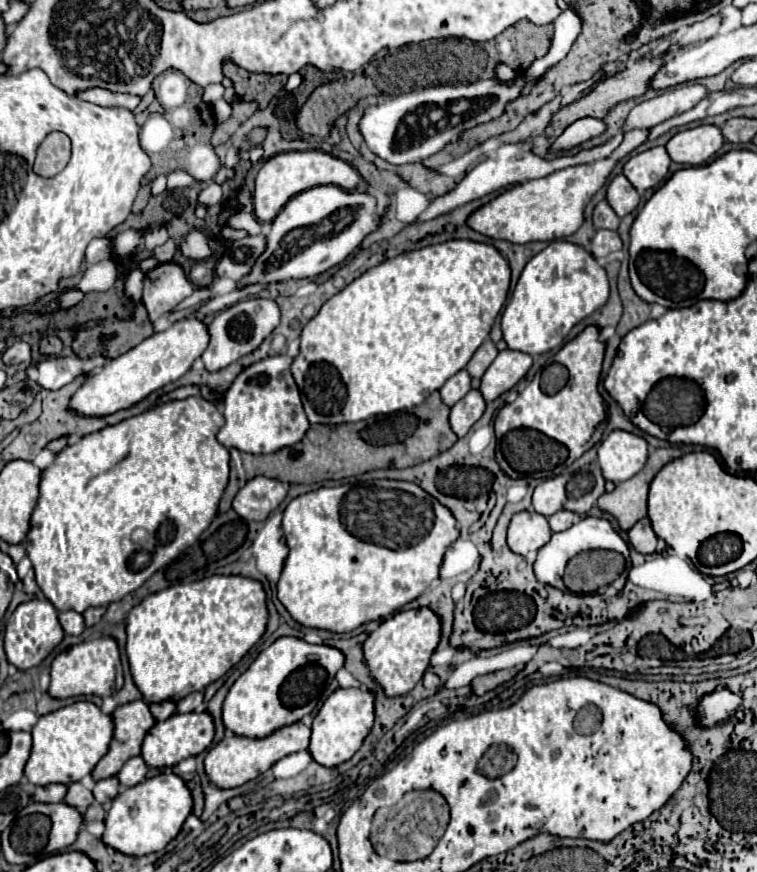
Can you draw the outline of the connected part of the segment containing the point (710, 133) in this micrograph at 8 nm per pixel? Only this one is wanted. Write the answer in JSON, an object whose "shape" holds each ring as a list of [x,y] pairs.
{"shape":[[[696,126],[692,130],[678,132],[666,144],[666,150],[678,164],[700,166],[714,158],[714,154],[722,148],[722,142],[724,138],[716,126]]]}

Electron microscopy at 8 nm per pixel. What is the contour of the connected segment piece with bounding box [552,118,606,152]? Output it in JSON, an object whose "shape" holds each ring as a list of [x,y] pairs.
{"shape":[[[582,118],[582,120],[576,120],[572,126],[568,126],[564,130],[564,134],[560,138],[554,140],[552,144],[552,152],[556,150],[570,150],[570,148],[576,148],[580,144],[584,144],[586,140],[602,134],[606,130],[604,122],[602,120],[596,120],[596,118]]]}

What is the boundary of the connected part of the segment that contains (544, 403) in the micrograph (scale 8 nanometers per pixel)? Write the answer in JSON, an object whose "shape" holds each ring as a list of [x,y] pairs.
{"shape":[[[588,326],[582,334],[578,334],[574,340],[570,340],[566,346],[558,350],[554,360],[558,360],[562,366],[568,368],[568,384],[554,396],[548,396],[540,390],[540,378],[536,376],[512,404],[506,404],[498,416],[494,419],[494,431],[496,438],[500,440],[508,430],[514,428],[534,428],[552,440],[558,440],[560,444],[566,444],[568,458],[566,464],[572,464],[576,458],[580,458],[586,450],[590,450],[594,444],[600,442],[604,432],[604,400],[598,392],[598,380],[602,370],[602,358],[604,358],[604,344],[598,340],[598,328]]]}

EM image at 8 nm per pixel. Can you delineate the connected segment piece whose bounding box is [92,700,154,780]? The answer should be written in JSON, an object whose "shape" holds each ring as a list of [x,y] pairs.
{"shape":[[[142,700],[118,706],[112,712],[114,736],[108,752],[92,770],[92,780],[104,780],[118,774],[126,760],[140,754],[142,740],[154,726],[154,718]]]}

